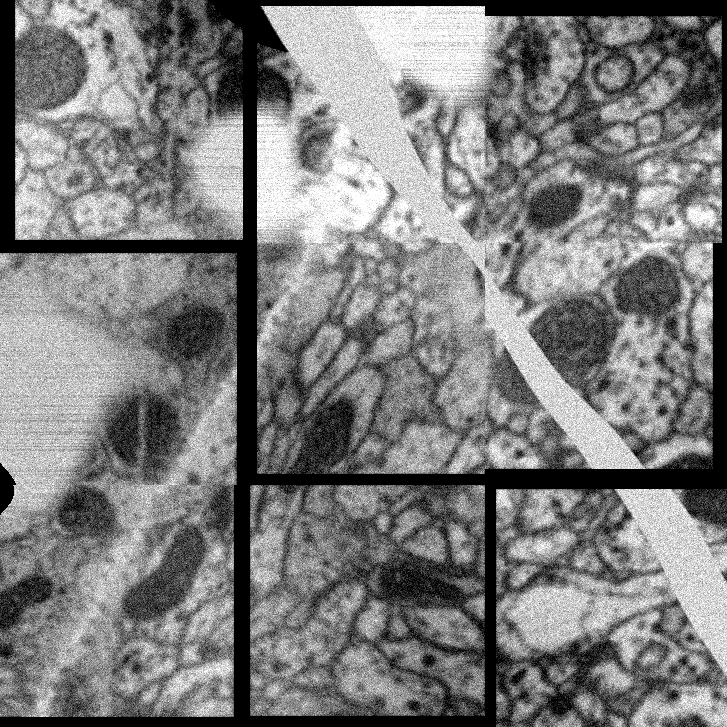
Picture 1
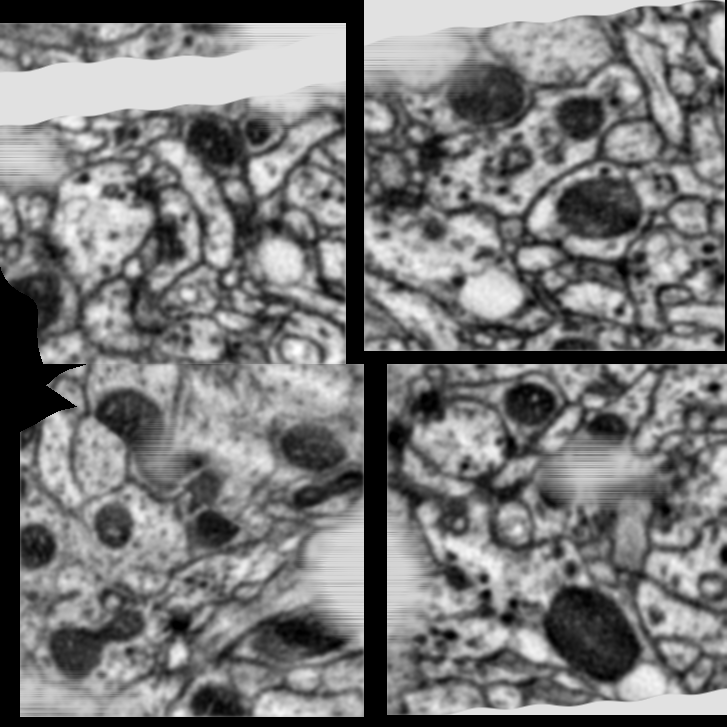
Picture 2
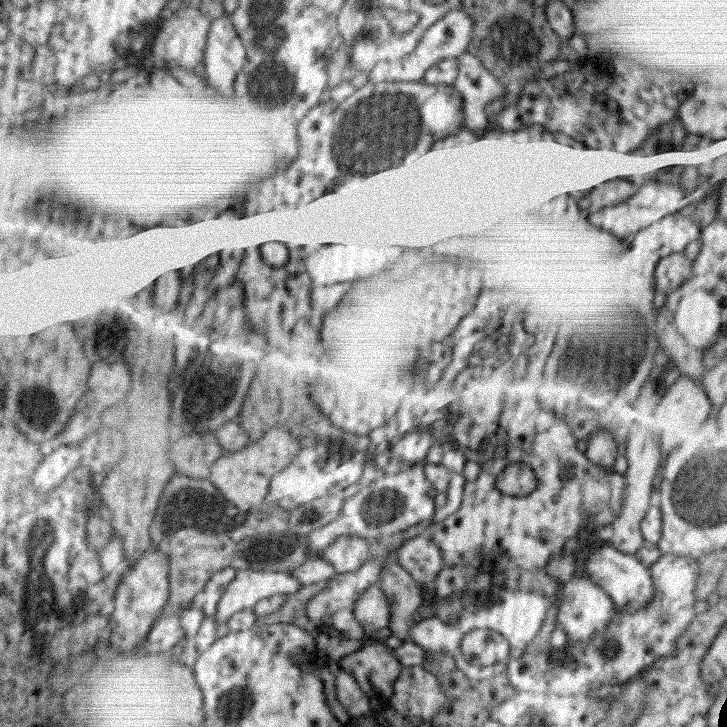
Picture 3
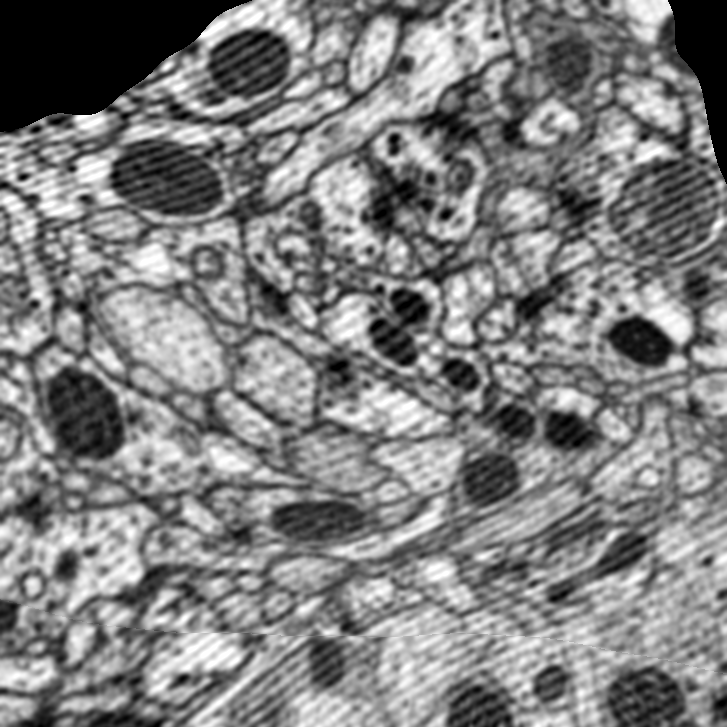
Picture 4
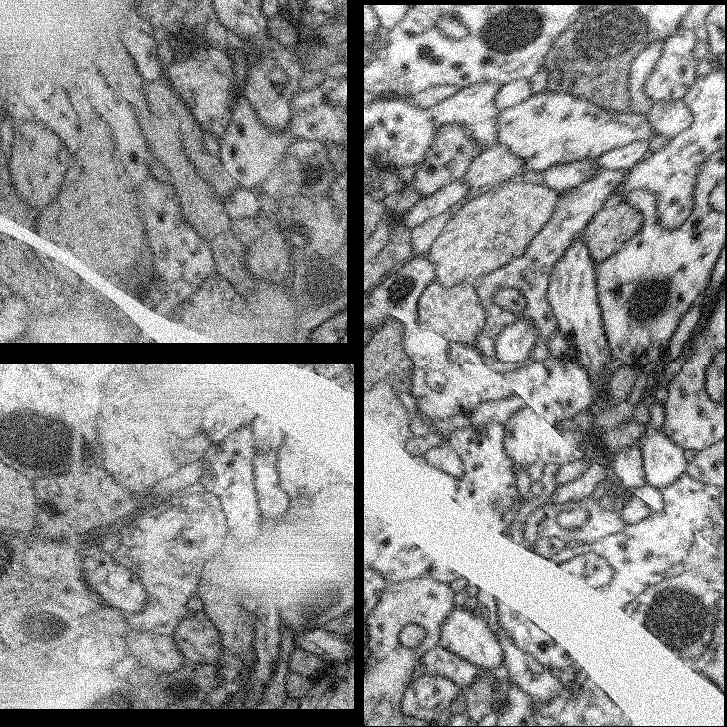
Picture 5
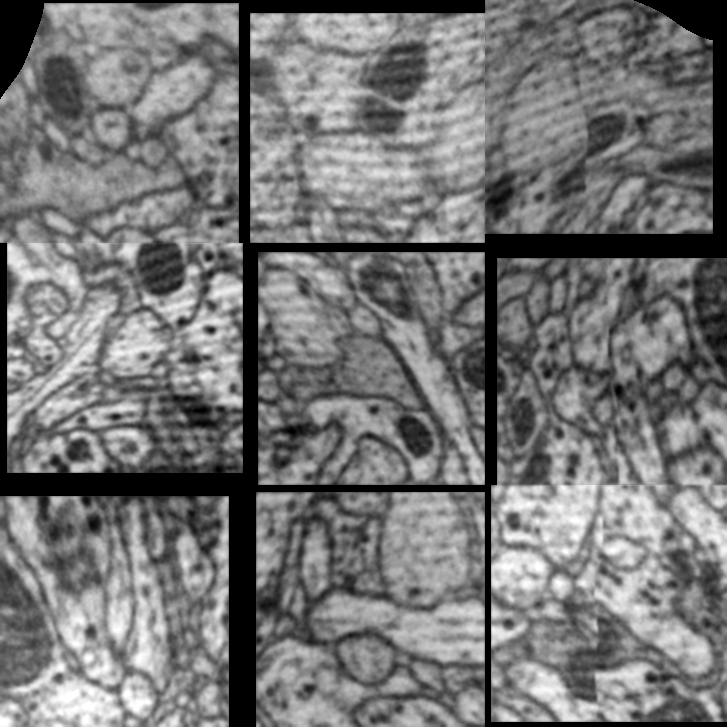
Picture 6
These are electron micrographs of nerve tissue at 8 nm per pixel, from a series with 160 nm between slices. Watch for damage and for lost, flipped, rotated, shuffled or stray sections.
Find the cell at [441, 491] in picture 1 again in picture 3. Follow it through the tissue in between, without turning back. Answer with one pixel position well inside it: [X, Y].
[415, 447]

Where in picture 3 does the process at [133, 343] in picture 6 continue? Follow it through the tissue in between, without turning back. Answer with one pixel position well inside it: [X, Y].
[262, 689]

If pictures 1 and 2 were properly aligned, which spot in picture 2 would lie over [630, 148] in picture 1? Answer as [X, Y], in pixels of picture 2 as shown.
[679, 668]

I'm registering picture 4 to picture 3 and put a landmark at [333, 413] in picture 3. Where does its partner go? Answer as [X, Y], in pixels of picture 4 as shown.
[312, 411]

